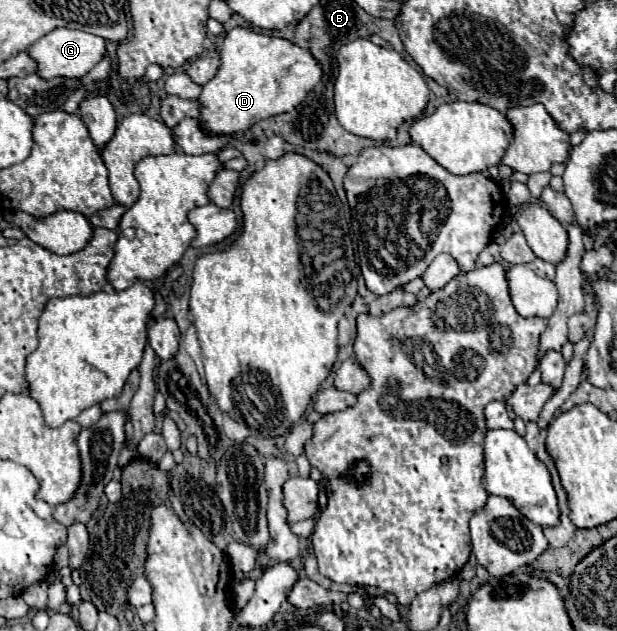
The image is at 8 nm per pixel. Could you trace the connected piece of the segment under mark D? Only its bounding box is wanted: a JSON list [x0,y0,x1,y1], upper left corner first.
[199,26,323,136]

